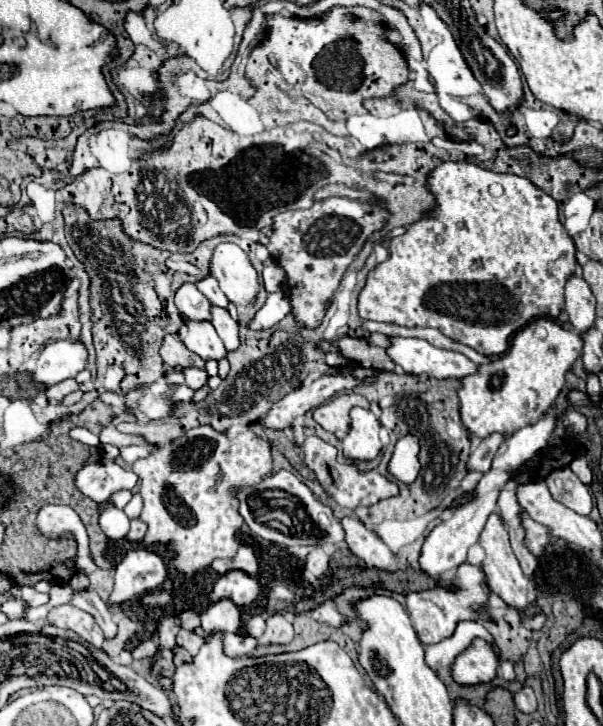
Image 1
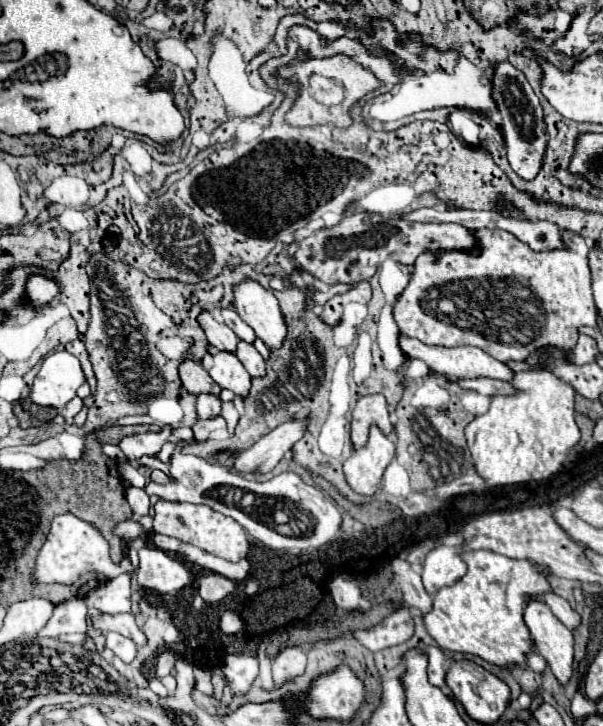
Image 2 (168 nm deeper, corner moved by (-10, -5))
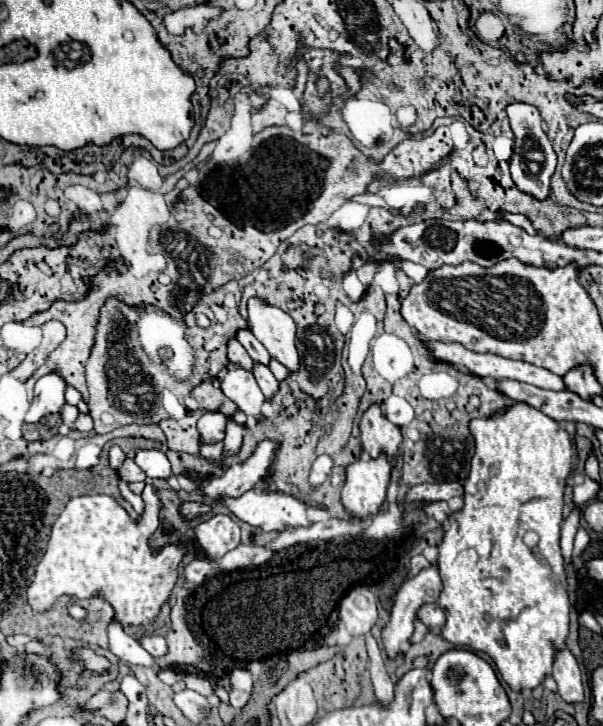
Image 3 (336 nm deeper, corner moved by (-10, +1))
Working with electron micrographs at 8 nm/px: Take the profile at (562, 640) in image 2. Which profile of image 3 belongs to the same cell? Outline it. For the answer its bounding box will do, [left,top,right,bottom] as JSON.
[552,648,584,702]

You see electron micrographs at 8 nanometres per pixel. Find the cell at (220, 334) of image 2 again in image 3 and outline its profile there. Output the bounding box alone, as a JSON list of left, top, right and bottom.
[228,338,252,368]

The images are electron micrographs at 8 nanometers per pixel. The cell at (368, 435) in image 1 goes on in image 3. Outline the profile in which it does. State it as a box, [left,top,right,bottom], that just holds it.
[342,454,390,518]

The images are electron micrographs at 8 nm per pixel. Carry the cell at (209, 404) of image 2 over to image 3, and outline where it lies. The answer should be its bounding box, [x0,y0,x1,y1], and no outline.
[198,412,226,442]

